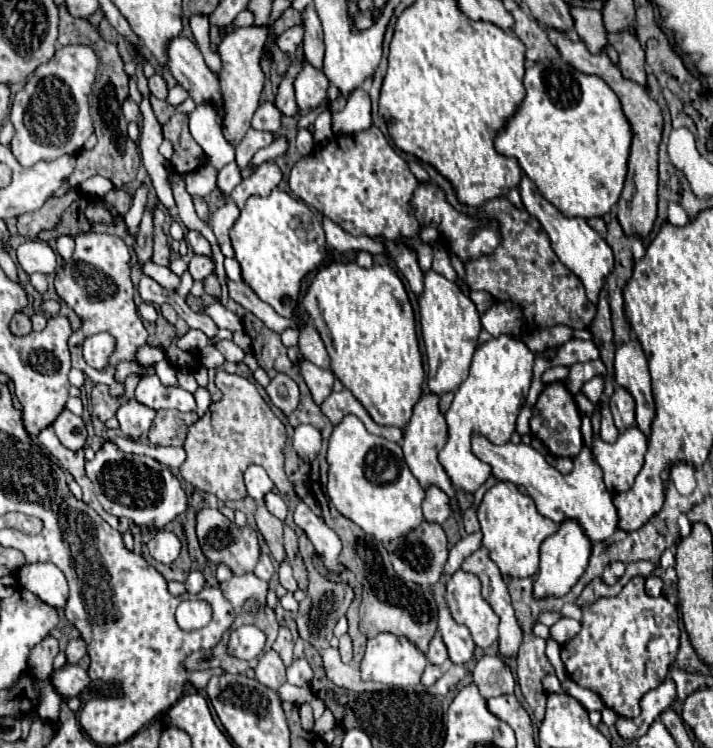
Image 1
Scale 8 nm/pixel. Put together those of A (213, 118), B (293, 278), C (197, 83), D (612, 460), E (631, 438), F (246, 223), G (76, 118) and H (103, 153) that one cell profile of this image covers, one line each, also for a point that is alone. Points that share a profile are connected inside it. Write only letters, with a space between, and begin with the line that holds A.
A
B F
C
D E
G
H

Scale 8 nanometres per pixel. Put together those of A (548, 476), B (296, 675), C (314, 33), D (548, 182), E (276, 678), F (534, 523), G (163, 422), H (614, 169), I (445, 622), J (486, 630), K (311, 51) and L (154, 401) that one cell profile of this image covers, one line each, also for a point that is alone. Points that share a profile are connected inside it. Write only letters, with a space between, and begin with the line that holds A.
A
B
C K
D H
E
F
G
I
J
L

